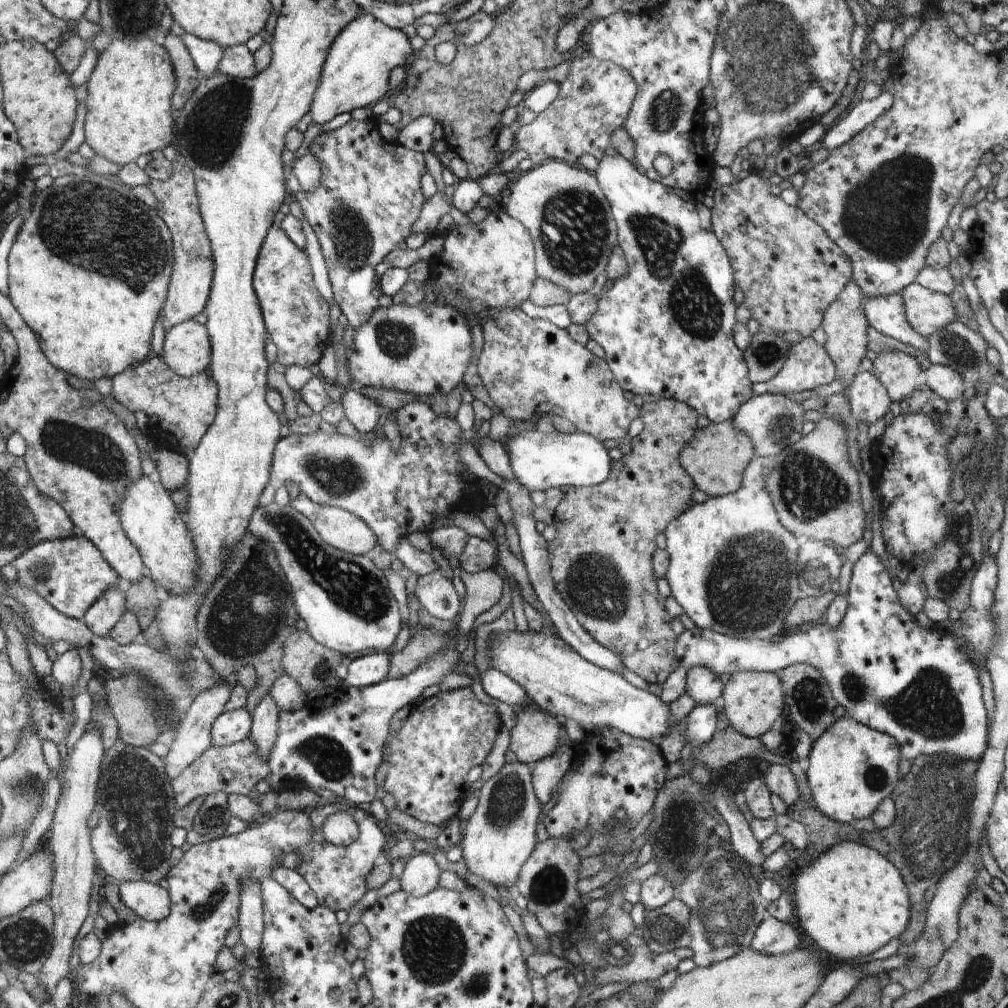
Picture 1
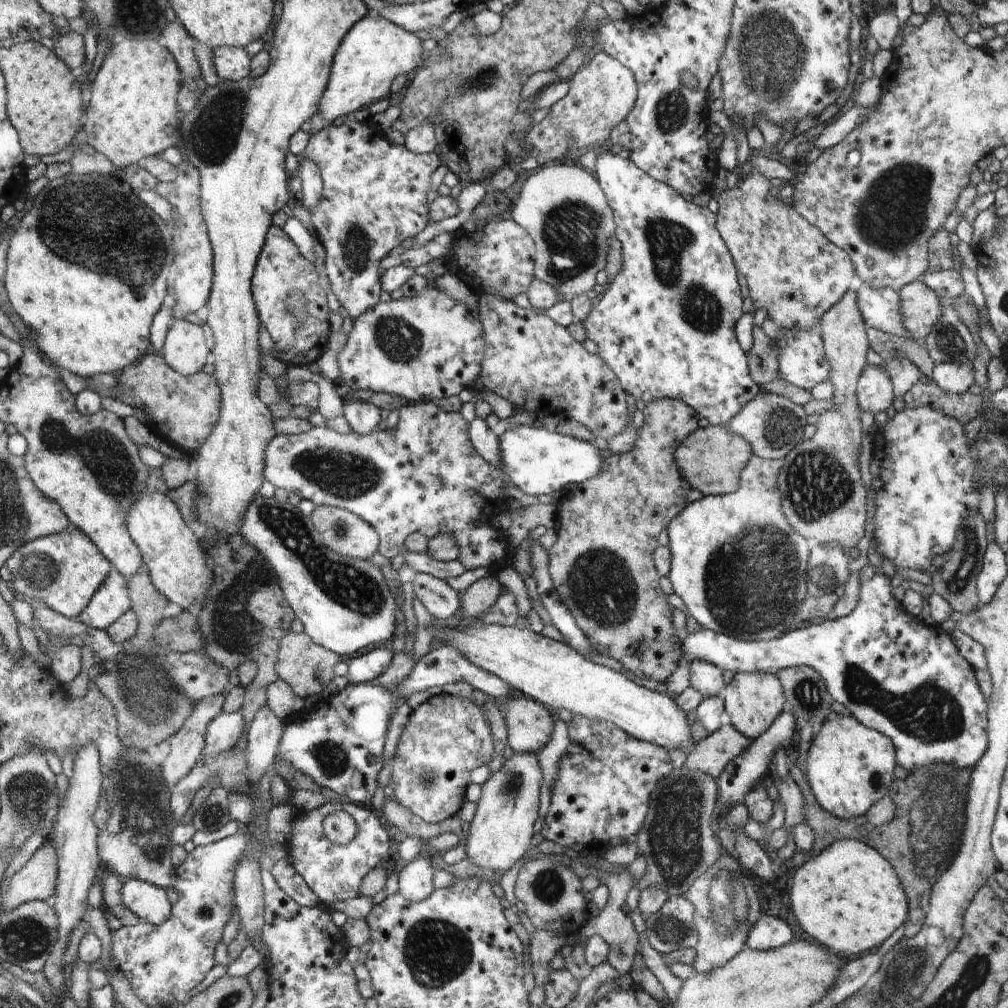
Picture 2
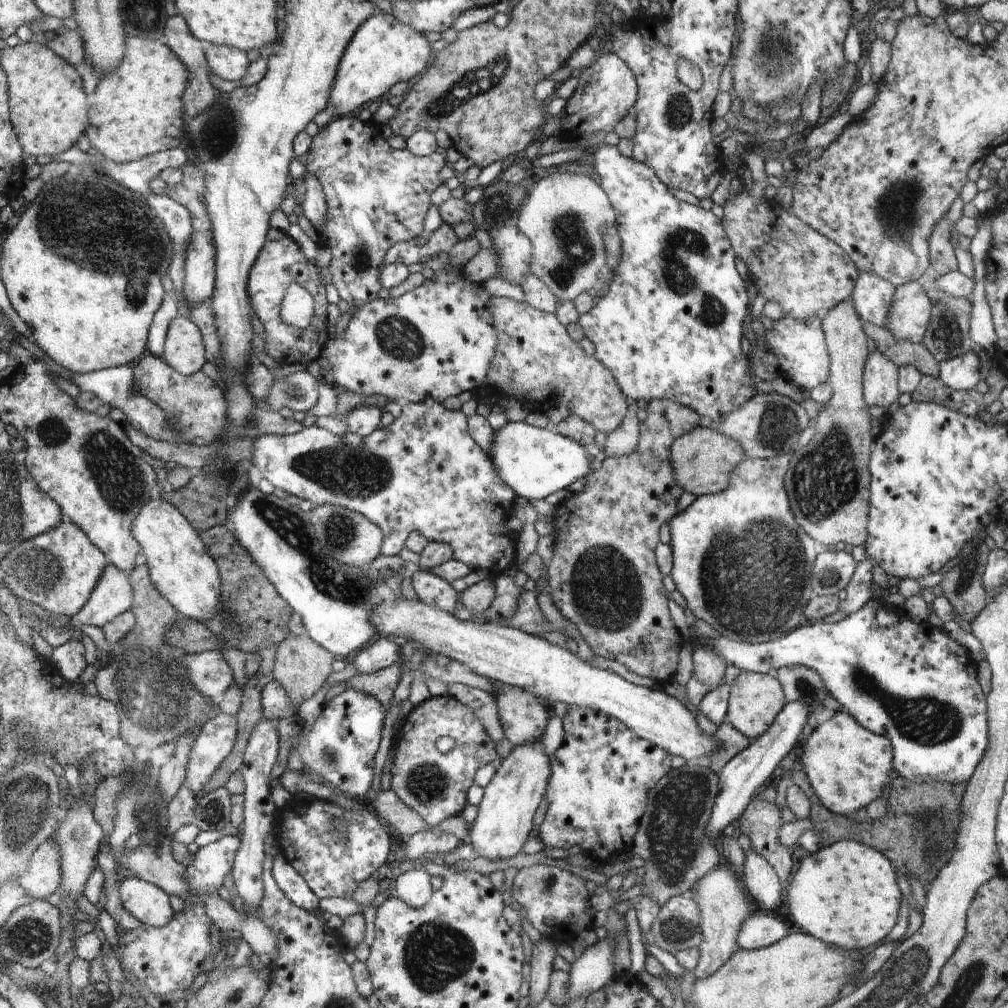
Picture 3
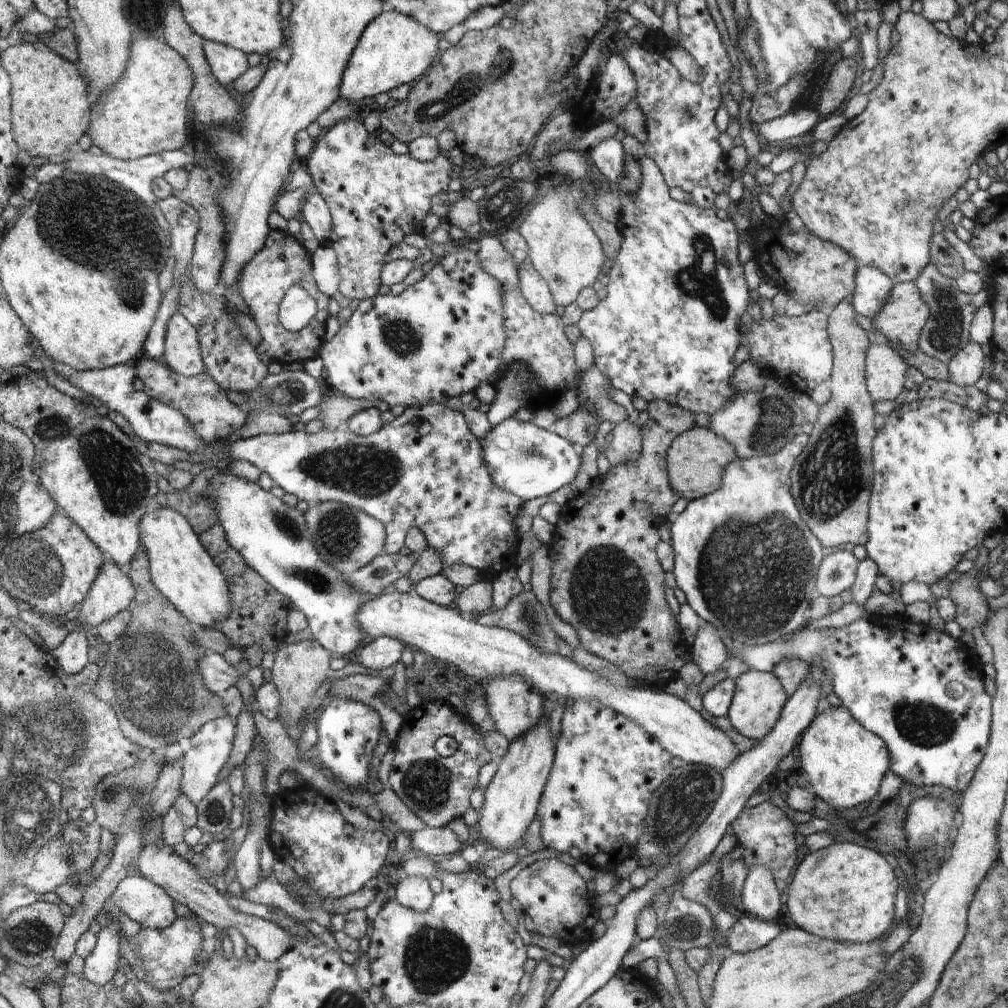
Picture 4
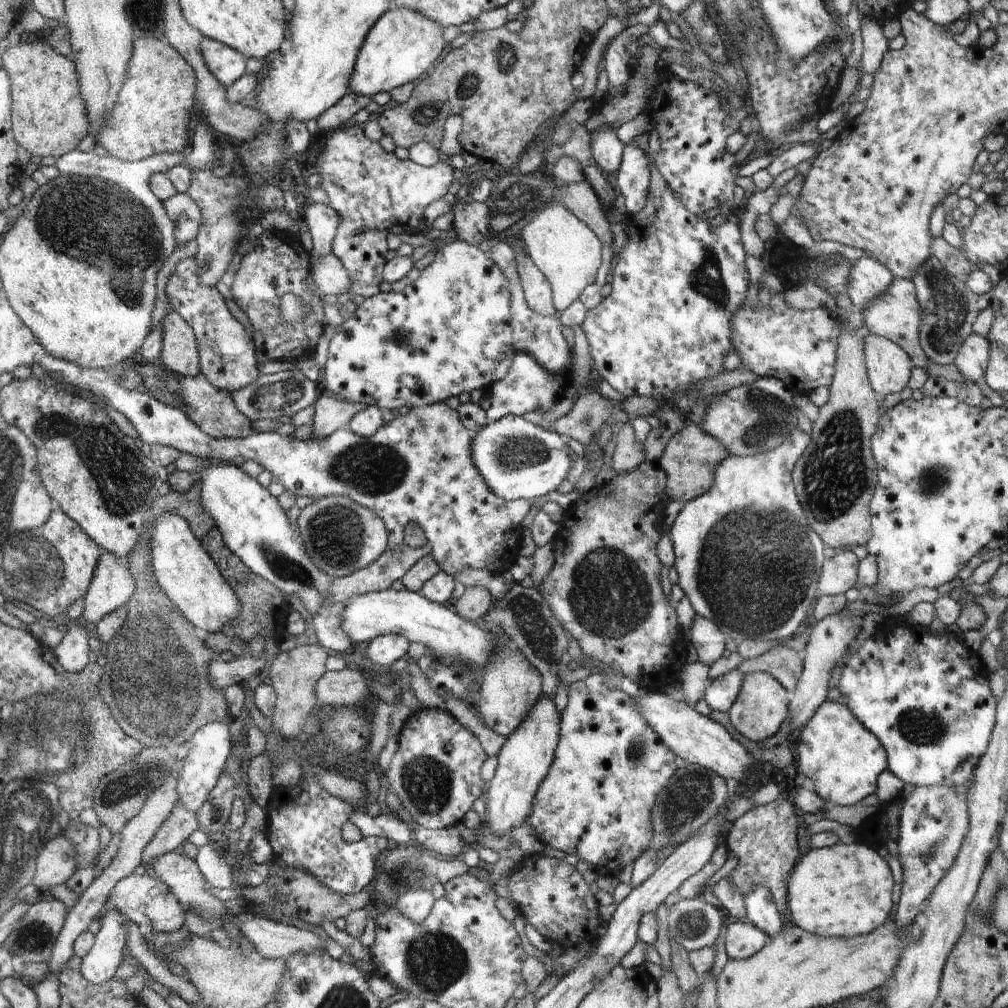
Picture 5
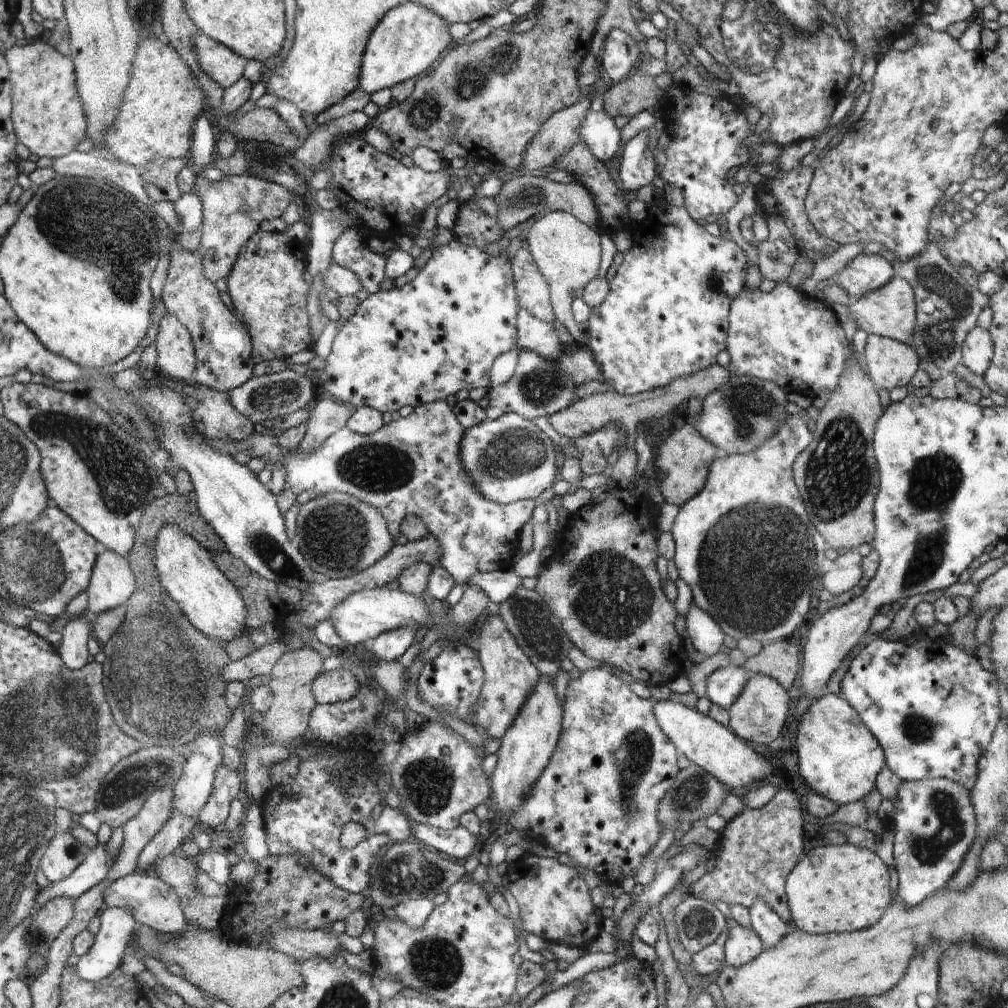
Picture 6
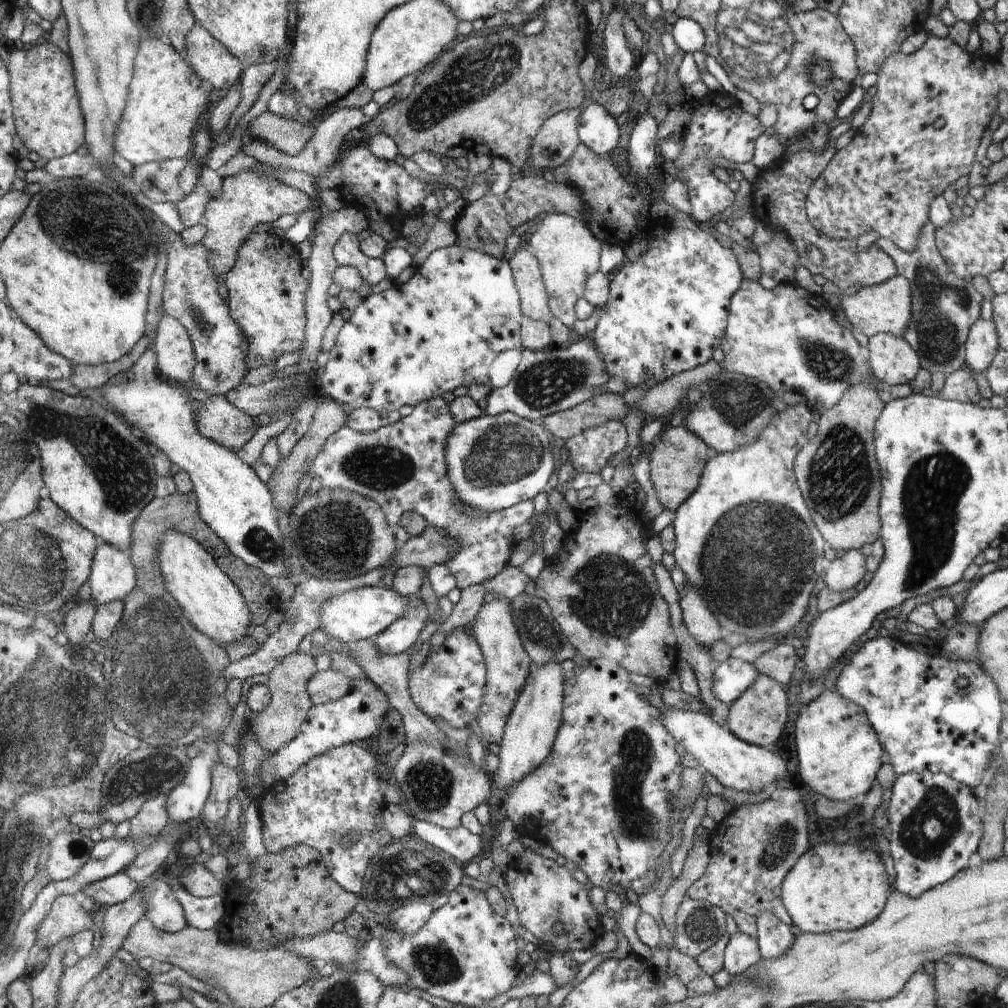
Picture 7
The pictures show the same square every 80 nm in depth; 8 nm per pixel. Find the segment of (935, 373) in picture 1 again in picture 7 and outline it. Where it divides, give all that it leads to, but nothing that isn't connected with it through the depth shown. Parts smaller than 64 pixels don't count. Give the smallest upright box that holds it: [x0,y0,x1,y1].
[965,318,998,373]

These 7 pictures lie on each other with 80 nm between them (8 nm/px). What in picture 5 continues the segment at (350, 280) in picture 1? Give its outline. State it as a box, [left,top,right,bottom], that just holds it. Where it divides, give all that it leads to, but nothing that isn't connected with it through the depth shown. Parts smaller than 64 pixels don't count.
[314,124,452,299]

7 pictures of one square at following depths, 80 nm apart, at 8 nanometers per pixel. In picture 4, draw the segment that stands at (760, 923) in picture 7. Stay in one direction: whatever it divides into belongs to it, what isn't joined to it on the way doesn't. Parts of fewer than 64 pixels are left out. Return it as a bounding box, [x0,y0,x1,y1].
[741,864,783,920]

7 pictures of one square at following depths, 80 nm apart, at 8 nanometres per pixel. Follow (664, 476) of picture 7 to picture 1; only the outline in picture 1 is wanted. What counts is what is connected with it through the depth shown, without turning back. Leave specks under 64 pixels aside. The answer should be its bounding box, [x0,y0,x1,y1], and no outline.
[681,420,755,497]

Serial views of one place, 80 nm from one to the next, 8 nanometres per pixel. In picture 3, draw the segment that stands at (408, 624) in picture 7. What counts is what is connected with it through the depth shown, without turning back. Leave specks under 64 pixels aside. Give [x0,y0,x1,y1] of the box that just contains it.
[352,636,402,673]

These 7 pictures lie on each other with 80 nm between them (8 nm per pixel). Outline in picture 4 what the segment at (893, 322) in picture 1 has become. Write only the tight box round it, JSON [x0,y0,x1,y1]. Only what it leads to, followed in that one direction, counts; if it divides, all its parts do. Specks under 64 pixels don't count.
[850,264,893,320]

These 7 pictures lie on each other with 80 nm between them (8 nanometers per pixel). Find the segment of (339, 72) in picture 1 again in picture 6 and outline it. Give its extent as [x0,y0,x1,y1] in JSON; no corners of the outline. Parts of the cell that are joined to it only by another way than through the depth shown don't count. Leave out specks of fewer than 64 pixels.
[359,2,452,94]

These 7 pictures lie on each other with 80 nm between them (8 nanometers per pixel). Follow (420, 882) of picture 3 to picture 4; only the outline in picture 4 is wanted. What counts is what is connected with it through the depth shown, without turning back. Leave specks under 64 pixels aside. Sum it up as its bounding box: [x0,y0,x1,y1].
[396,875,433,912]

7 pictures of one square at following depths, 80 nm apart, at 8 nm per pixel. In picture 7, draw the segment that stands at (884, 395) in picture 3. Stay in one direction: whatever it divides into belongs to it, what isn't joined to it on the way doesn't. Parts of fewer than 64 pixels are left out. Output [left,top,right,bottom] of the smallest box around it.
[865,334,920,386]

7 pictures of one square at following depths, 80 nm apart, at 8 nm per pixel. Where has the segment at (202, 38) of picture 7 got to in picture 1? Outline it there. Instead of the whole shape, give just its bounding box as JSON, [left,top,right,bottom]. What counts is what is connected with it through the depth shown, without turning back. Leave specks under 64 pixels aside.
[218,45,258,79]

